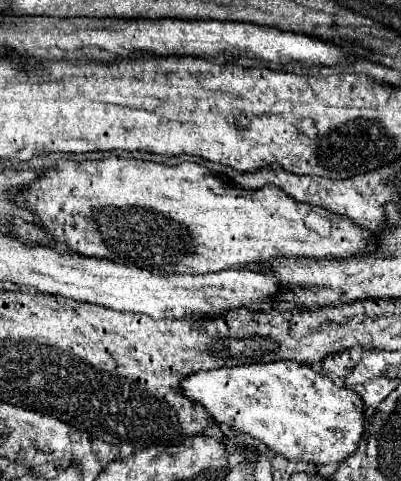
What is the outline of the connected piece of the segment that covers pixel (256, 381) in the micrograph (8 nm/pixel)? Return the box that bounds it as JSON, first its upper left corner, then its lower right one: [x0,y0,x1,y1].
[182,361,366,465]

